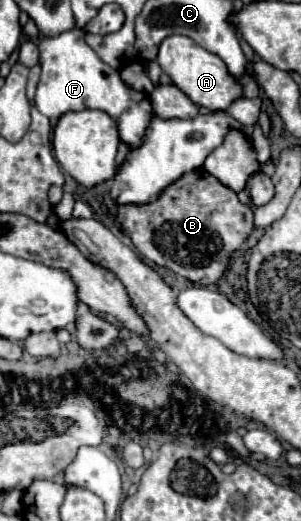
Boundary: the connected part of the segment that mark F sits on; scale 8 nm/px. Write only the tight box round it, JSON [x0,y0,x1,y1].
[35,29,153,149]

